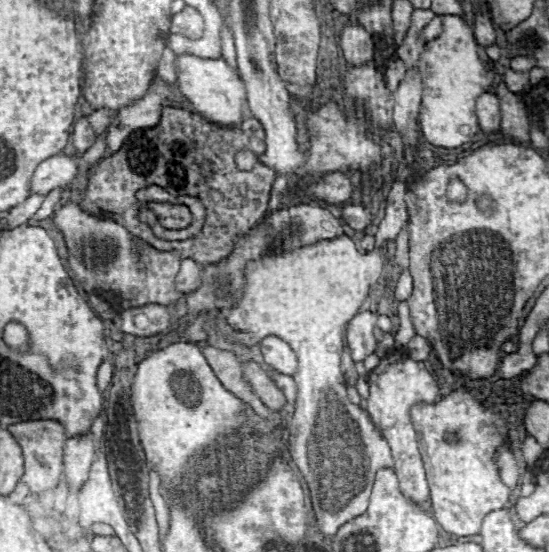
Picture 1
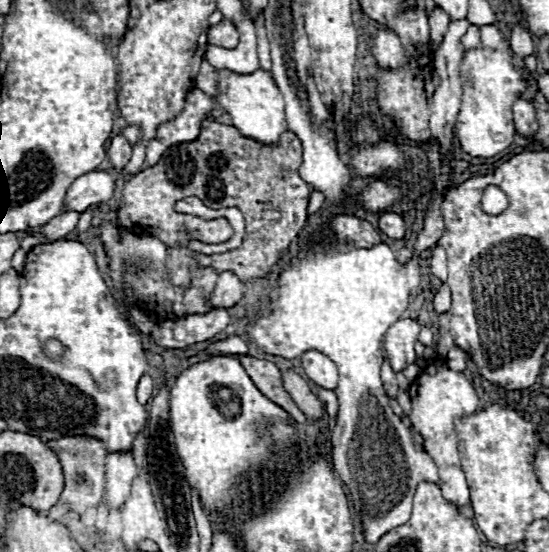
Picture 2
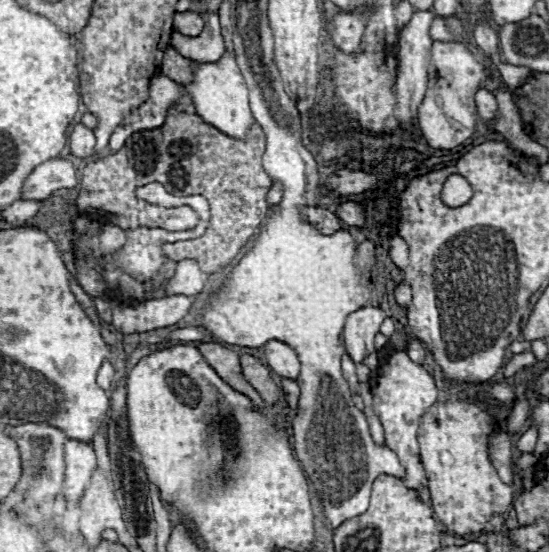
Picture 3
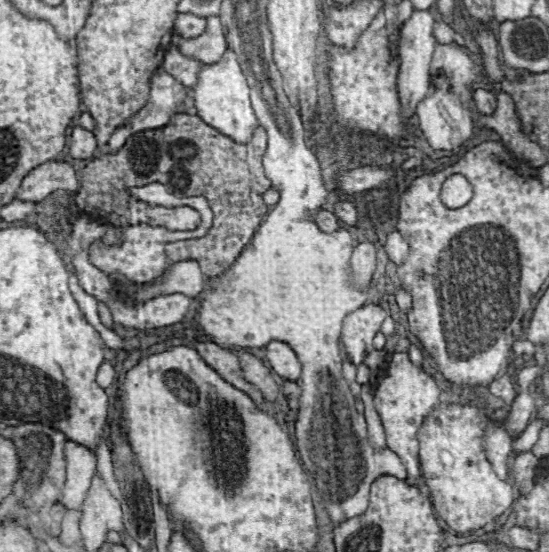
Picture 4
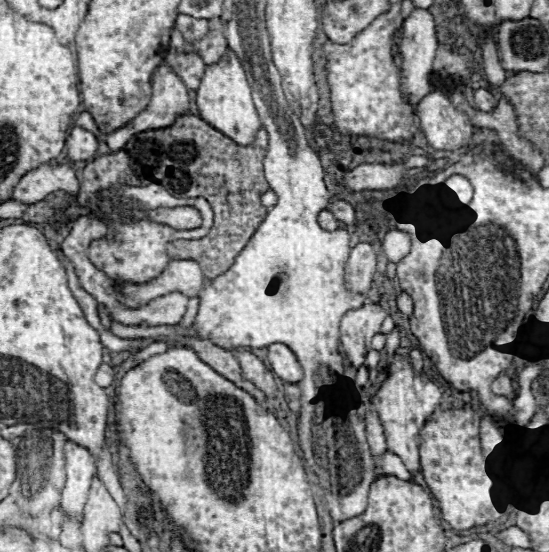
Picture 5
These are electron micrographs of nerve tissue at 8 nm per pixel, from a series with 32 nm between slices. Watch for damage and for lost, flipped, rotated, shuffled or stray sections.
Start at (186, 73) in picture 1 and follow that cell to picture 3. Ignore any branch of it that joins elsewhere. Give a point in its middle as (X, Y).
(221, 97)

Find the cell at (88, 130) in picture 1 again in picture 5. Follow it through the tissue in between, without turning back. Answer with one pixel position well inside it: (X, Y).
(81, 146)

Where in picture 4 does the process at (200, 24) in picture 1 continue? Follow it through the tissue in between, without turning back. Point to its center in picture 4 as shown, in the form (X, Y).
(191, 27)

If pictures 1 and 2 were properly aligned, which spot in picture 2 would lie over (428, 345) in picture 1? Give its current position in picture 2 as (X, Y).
(468, 355)

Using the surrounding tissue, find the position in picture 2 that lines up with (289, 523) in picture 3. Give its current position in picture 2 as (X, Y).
(331, 534)

